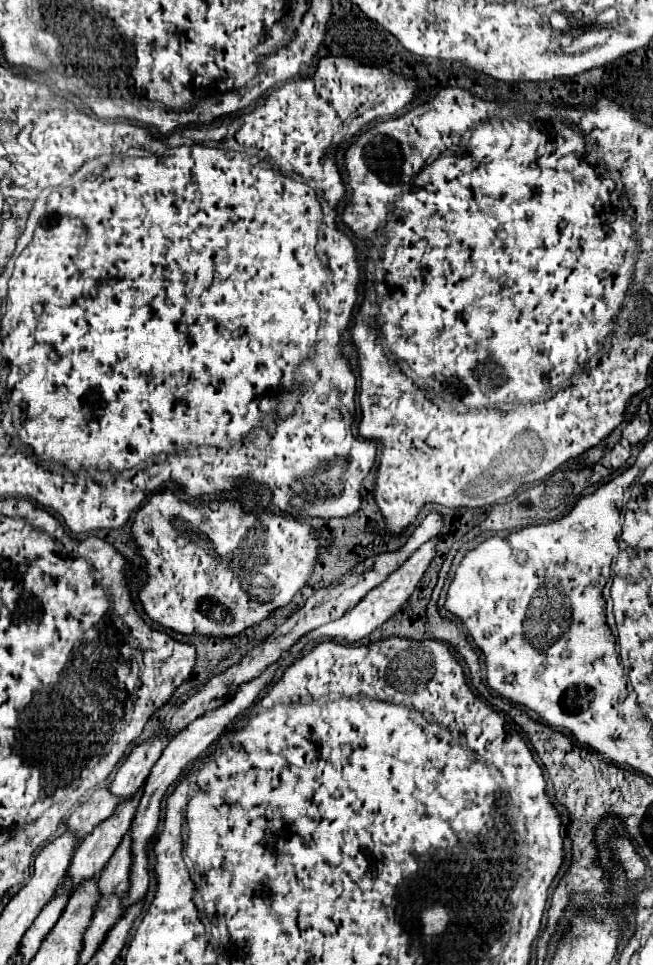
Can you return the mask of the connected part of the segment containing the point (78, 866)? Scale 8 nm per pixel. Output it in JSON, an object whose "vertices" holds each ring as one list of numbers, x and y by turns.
{"vertices":[[143,790,135,794,135,802,127,802,127,806,119,810,119,814,113,812,111,818,107,818,107,822,101,822,101,826,97,826,91,834,87,834,87,838,83,838,67,870,67,874,73,880,73,888,91,876,97,876,99,870,103,870,107,858,111,858,125,832,131,828,131,818,139,808,141,794]]}

